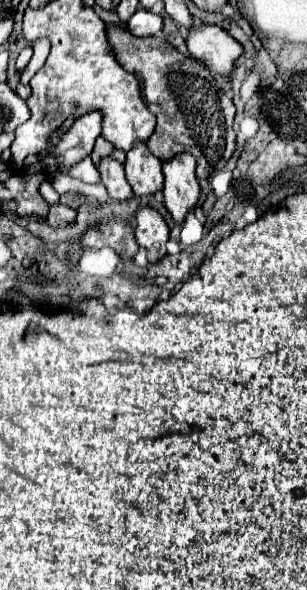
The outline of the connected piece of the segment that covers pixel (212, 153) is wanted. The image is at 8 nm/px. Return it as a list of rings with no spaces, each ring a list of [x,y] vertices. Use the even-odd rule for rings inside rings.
[[[112,23],[106,25],[106,33],[116,61],[138,77],[144,103],[156,115],[156,129],[146,141],[148,149],[160,161],[168,161],[176,153],[194,155],[198,179],[208,179],[210,173],[222,169],[236,147],[236,133],[232,129],[236,107],[216,81],[212,81],[206,67],[182,55],[162,37],[138,39],[128,29]]]

